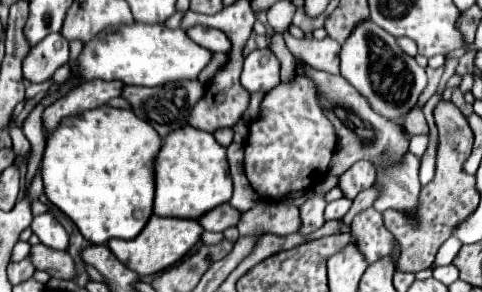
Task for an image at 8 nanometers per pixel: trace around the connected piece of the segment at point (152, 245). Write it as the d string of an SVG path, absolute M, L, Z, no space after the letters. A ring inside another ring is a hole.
M151 216L149 222L145 224L143 232L139 232L133 240L119 240L111 238L107 242L109 250L123 262L129 270L137 272L139 276L149 276L157 274L173 264L177 264L201 238L201 226L197 220L185 220L185 218L161 218L161 216Z

